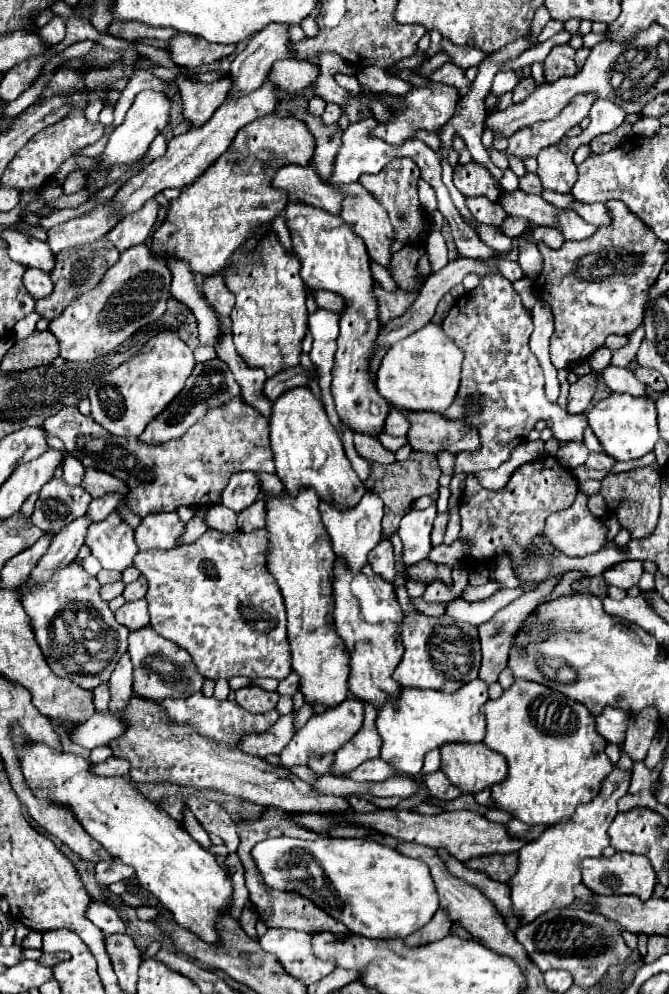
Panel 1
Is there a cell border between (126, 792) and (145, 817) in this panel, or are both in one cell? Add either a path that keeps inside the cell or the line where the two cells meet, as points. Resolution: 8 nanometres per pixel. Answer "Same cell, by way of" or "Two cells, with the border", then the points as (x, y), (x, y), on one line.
Same cell, by way of (133, 803)

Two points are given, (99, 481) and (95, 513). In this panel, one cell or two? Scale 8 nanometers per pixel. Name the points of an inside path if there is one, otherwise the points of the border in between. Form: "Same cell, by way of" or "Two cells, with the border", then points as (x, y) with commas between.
Two cells, with the border (94, 499), (100, 498), (101, 496), (104, 496), (106, 493), (118, 491), (120, 491), (120, 493), (124, 493), (125, 496)

